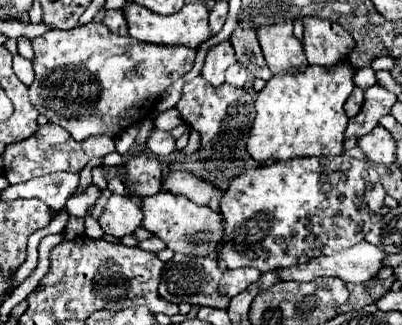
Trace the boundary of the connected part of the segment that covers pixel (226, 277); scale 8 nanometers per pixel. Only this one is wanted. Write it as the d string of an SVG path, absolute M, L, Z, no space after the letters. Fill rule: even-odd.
M249 266L245 268L239 268L239 270L225 270L223 272L223 278L219 282L219 290L227 296L237 296L239 292L243 292L249 284L257 282L261 276L259 270L251 270Z

